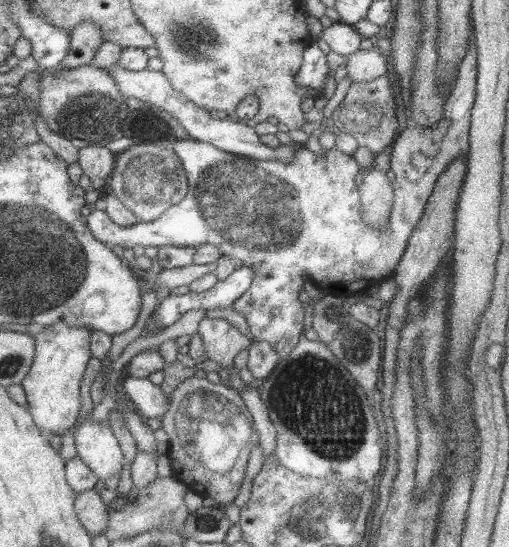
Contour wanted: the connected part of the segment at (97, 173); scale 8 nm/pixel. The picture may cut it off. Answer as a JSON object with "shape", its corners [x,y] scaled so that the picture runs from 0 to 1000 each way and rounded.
{"shape":[[[175,267],[151,276],[151,298],[189,349],[206,349],[228,280],[208,269]]]}

